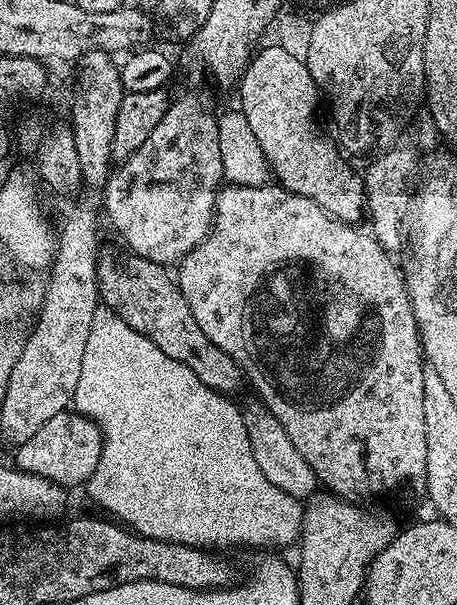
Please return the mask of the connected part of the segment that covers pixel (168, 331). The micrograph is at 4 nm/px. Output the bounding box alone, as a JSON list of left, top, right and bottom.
[97,254,241,393]

